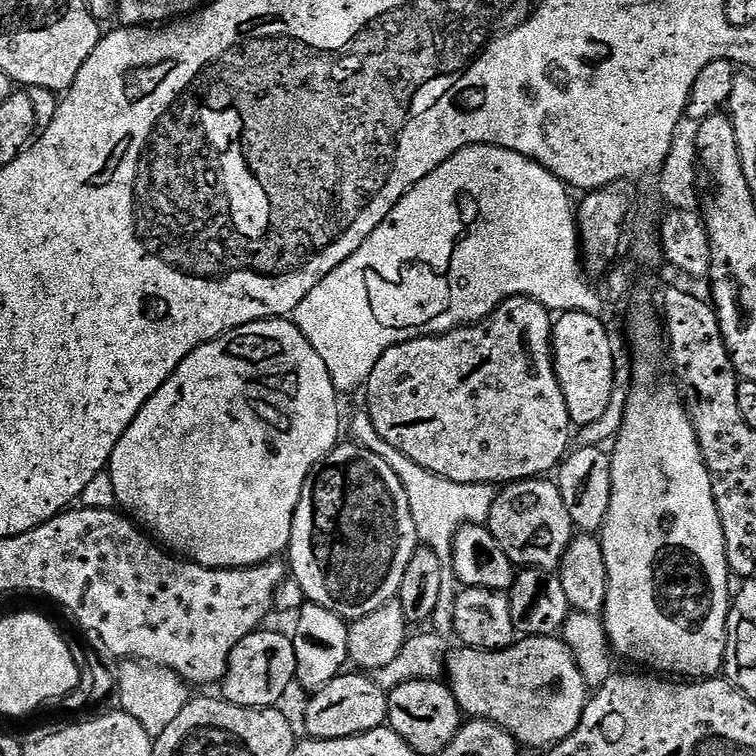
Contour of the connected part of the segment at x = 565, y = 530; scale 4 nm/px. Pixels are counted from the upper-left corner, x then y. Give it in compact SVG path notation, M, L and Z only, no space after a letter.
M533 478L531 480L515 480L512 484L503 485L494 498L494 506L490 510L487 527L490 534L506 550L506 558L520 568L559 569L562 554L566 554L566 546L574 539L574 525L570 518L570 510L566 510L566 502L562 502L560 485L552 478Z

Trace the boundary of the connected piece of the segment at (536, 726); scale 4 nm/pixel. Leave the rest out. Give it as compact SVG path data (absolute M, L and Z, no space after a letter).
M559 635L525 636L510 648L457 649L447 653L446 680L461 713L502 726L525 749L547 750L578 730L590 689L574 654Z

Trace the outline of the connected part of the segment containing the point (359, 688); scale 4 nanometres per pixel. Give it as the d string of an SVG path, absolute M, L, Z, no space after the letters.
M341 674L329 684L315 689L304 708L304 728L314 740L350 738L375 728L385 727L388 718L388 692L377 686L368 674Z

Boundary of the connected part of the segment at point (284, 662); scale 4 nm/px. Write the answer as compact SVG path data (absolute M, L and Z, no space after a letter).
M257 630L246 634L230 654L226 674L218 688L222 698L243 708L275 708L296 680L296 655L291 635L284 632Z

